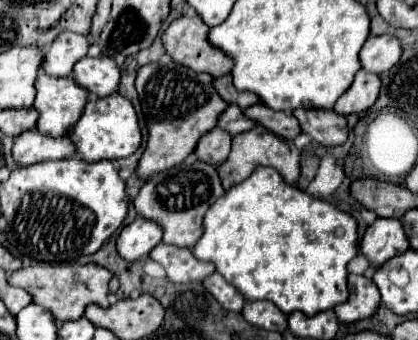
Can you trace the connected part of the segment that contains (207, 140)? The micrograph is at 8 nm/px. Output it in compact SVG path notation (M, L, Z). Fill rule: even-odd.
M215 127L215 129L211 129L207 135L203 135L199 139L195 155L201 161L215 167L215 165L219 165L219 163L223 163L227 159L229 151L231 151L231 135L225 129Z

